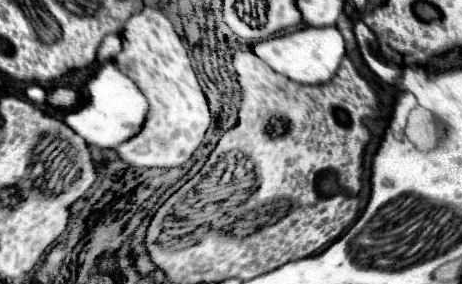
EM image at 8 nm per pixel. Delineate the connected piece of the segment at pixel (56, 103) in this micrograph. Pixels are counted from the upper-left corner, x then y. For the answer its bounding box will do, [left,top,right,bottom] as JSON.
[48,85,78,109]

